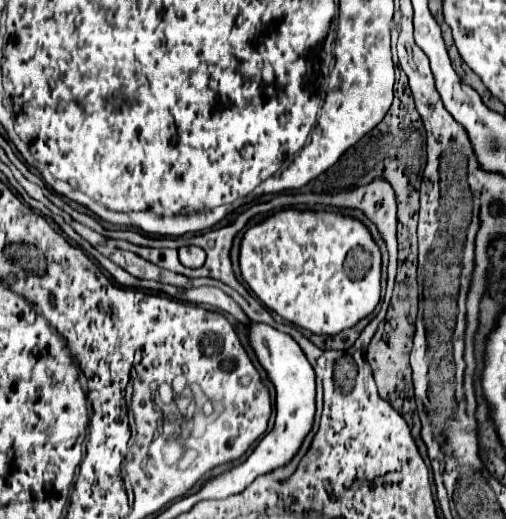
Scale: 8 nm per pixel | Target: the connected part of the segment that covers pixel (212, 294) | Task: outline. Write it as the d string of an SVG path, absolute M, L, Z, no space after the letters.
M201 286L201 288L177 288L173 294L175 300L183 300L183 302L191 302L191 304L205 304L205 306L213 306L217 310L229 312L233 318L237 318L241 324L247 324L247 316L245 312L239 308L237 302L233 302L223 290L219 288L211 288L211 286Z

